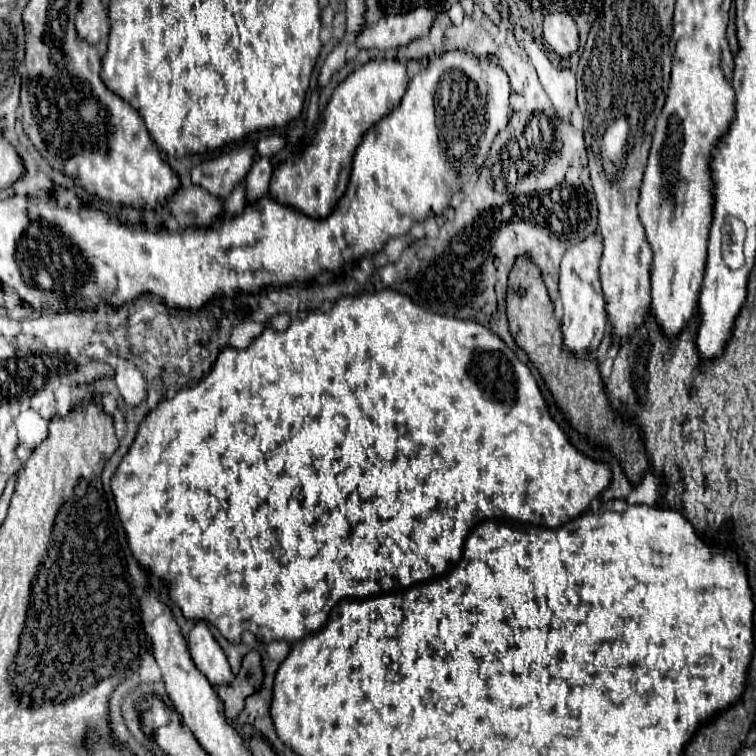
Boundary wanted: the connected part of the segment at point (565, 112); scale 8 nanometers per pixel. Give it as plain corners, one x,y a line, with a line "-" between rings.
514,24
512,32
516,36
516,40
522,44
522,48
526,51
529,63
538,72
540,84
546,90
548,98
552,100
556,112
560,114
562,120
568,120
570,112
572,112
572,104
576,100
576,76
572,68
554,68
546,56
546,52
534,42
532,34

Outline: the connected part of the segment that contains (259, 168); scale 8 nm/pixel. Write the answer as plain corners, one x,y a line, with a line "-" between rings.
262,156
262,158
256,160
256,164
252,166
252,170
250,170
248,178
246,178
248,202
254,202
254,200
268,194
272,170
274,170
274,160
270,156

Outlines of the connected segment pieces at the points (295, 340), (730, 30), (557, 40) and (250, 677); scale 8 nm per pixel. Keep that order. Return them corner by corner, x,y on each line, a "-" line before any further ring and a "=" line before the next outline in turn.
392,290
386,292
378,292
378,294
362,294
362,296
346,296
340,298
334,308
330,312
312,312
306,320
294,320
288,330
284,332
276,332
272,328
264,328
260,336
256,336
248,348
244,350
236,350
236,348
222,348
210,374
206,378
202,378
194,388
184,388
178,390
174,398
170,400
162,400
156,410
152,410
138,428
138,434
132,442
132,446
128,448
128,454
122,458
114,478
112,478
112,494
114,494
114,502
118,508
118,518
122,514
122,528
126,532
132,556
136,558
136,562
144,568
150,570
150,574
158,580
162,580
168,588
168,596
172,602
176,602
184,614
186,620
192,622
206,622
212,624
220,630
220,634
238,644
242,638
244,630
250,630
260,642
274,642
274,640
284,640
288,644
298,642
300,638
304,638
310,632
318,632
324,622
328,620
328,614
332,610
332,606
336,606
336,602
340,598
368,598
372,594
390,594
392,590
404,590
416,582
428,582
432,578
438,578
442,574
446,574
448,570
452,570
452,566
456,566
456,562
460,562
462,558
462,548
464,542
468,538
468,534
472,532
472,526
476,526
478,522
482,522
484,518
512,518
512,520
520,520
532,526
546,526
546,528
558,528
564,522
570,520
566,510
586,510
588,504
600,496
600,492
610,484
610,468
602,462
594,462
586,456
582,456
568,440
566,434
560,430
560,426
550,418
548,406
538,390
538,384
532,376
532,372
528,370
526,364
522,364
516,354
488,328
484,328
478,322
472,320
458,320
458,318
450,318
450,316
440,316
434,314
418,304
414,304
412,300
408,300
406,296
400,296
=
732,3
732,6
729,11
729,22
726,30
726,38
728,38
728,42
730,42
730,48
732,48
732,52
736,54
736,50
738,50
738,40
736,36
736,25
735,25
735,4
=
554,12
544,20
544,42
560,56
570,56
578,50
576,22
566,12
=
258,652
246,654
242,660
242,668
232,680
232,684
218,688
218,696
224,704
224,714
228,720
234,720
242,712
244,700
262,686
262,678
264,670
260,654

